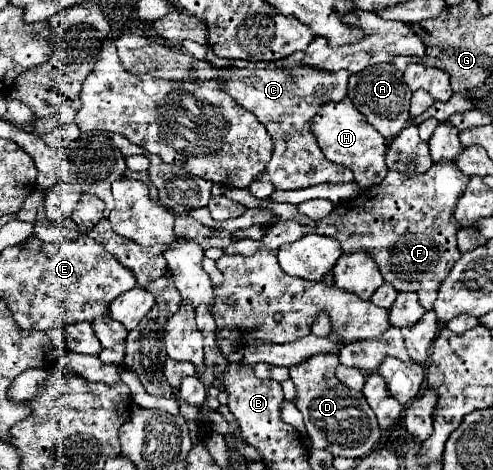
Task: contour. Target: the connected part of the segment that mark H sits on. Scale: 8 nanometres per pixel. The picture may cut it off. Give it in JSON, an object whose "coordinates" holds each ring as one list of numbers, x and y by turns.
{"coordinates":[[343,98,341,102,325,104,325,108,321,108,315,114,315,118,311,120,311,130,317,136,317,142,323,150,323,154,327,156,327,160,349,168,355,174,355,182,361,188,375,186,377,182,381,182,385,178,385,174,387,174,387,166,385,166,387,142,385,142,385,138,381,138,381,134,377,134,377,130,373,130,373,126,369,126,365,122,365,118,361,118,359,110,347,98]]}

